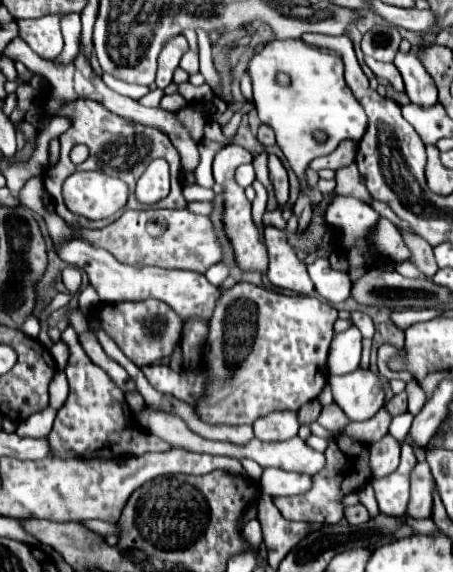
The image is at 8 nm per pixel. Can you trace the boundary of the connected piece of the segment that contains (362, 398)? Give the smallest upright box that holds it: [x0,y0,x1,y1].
[331,368,385,420]

